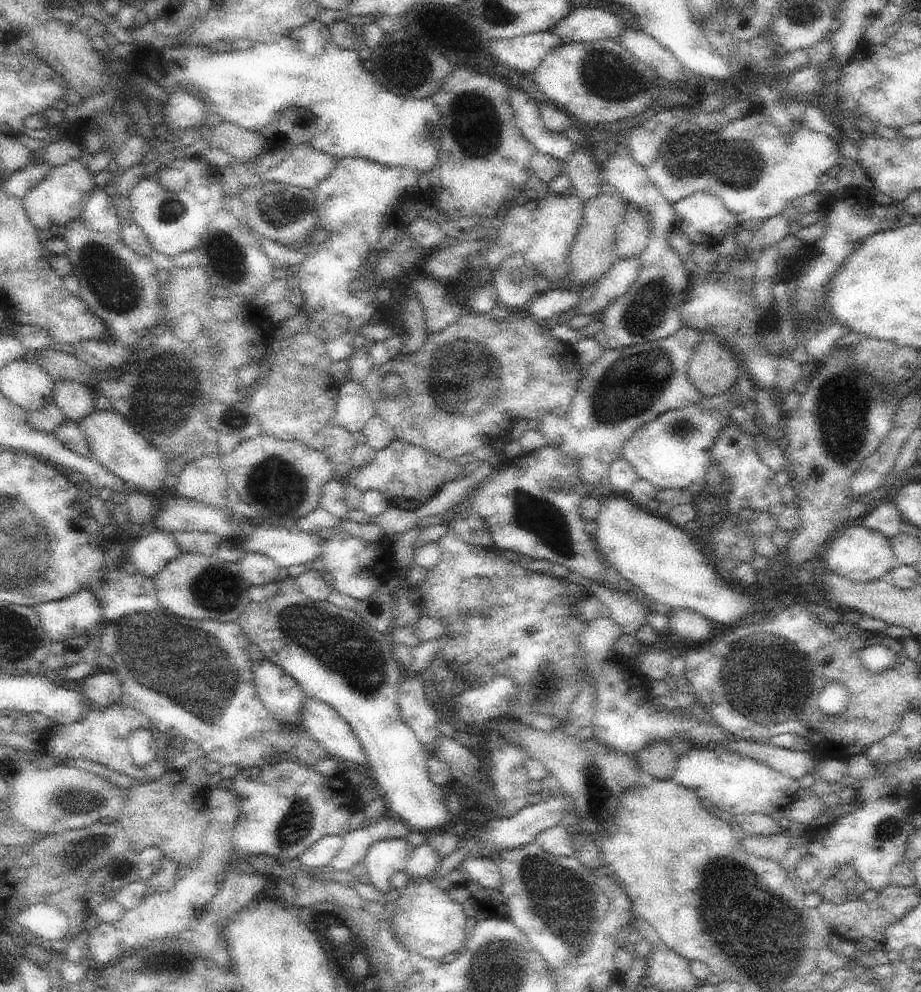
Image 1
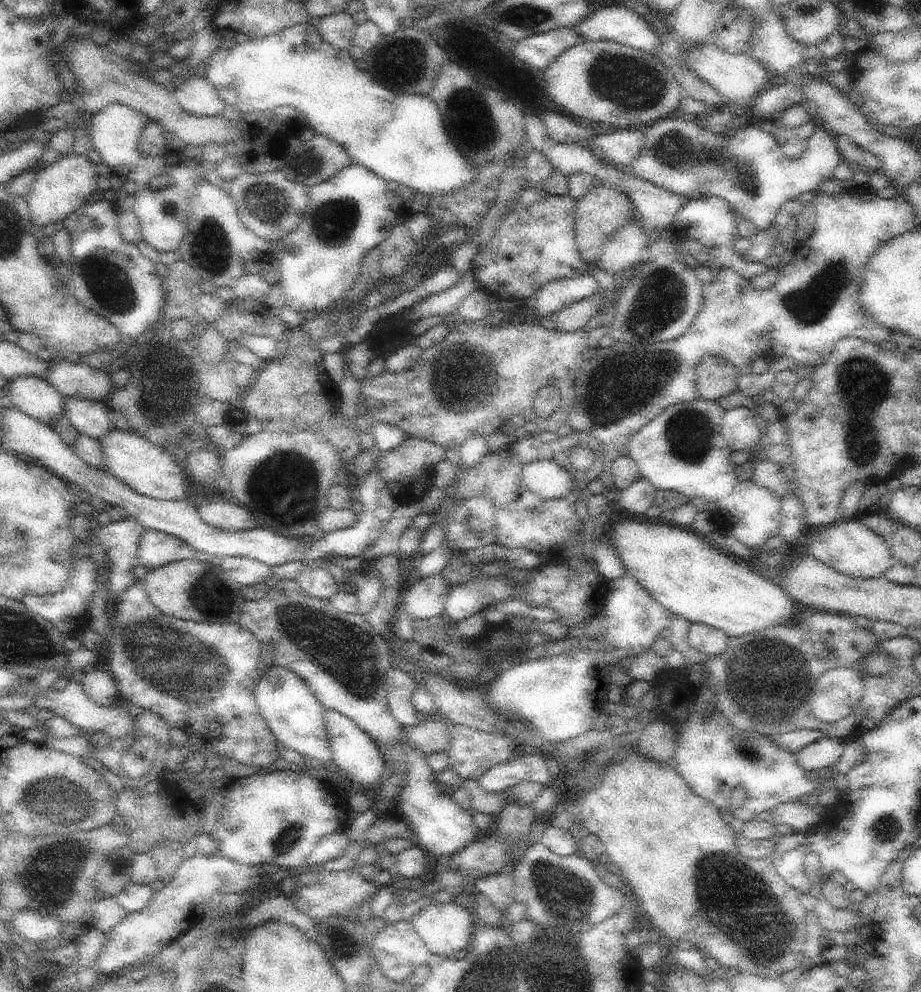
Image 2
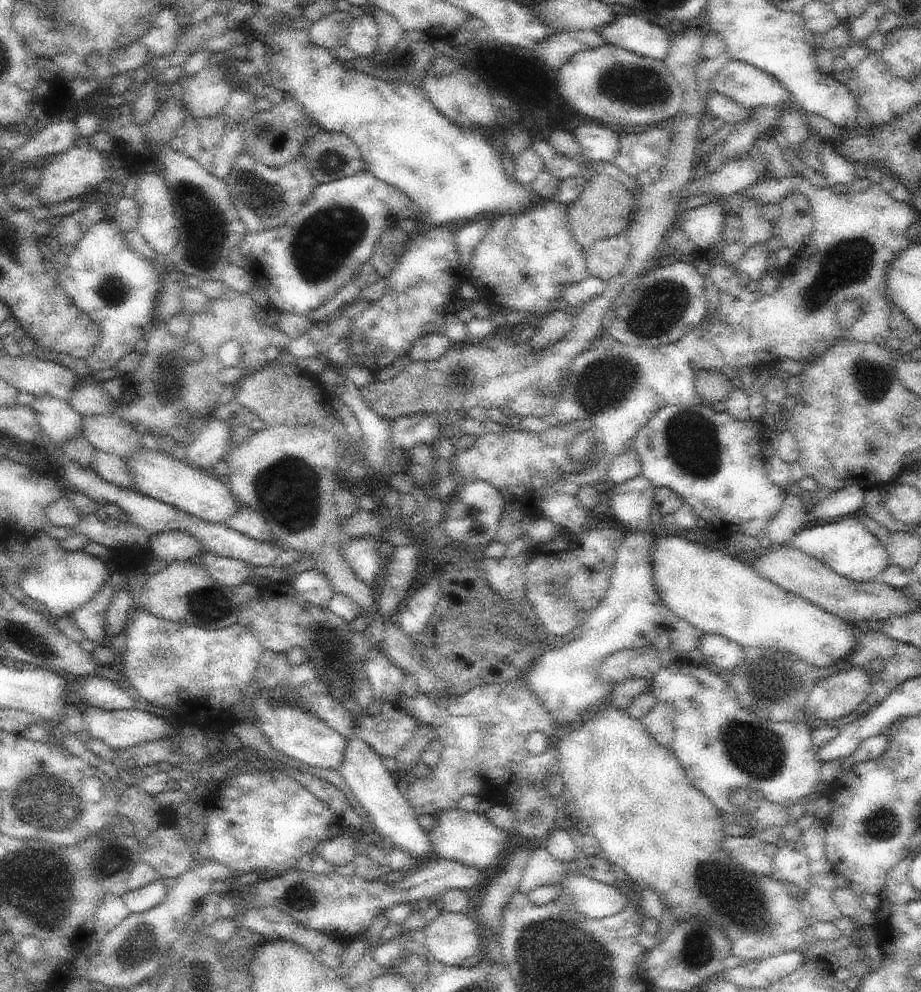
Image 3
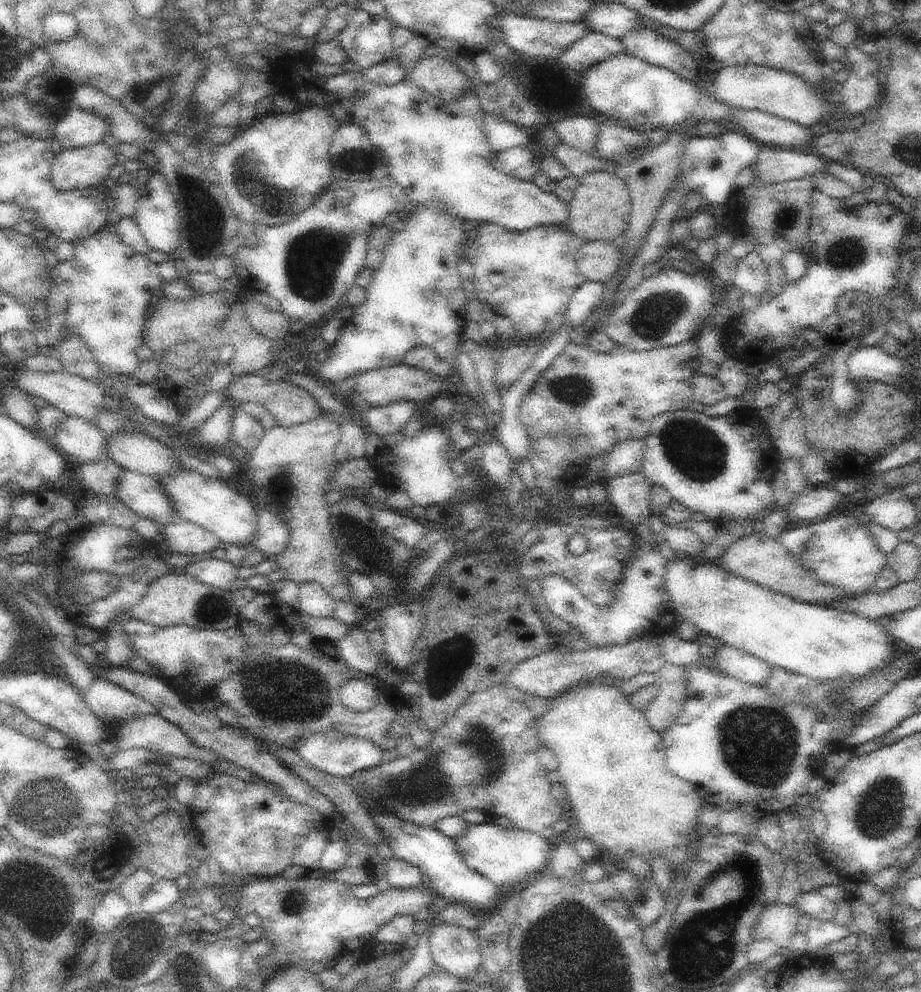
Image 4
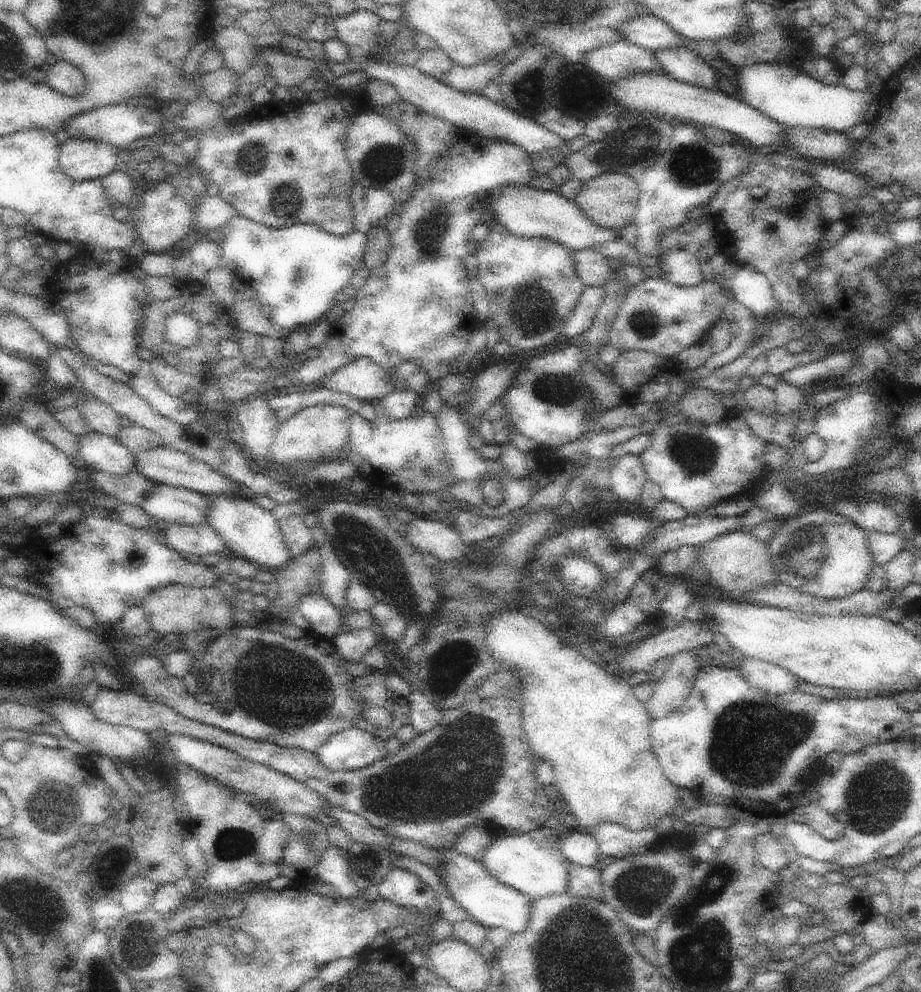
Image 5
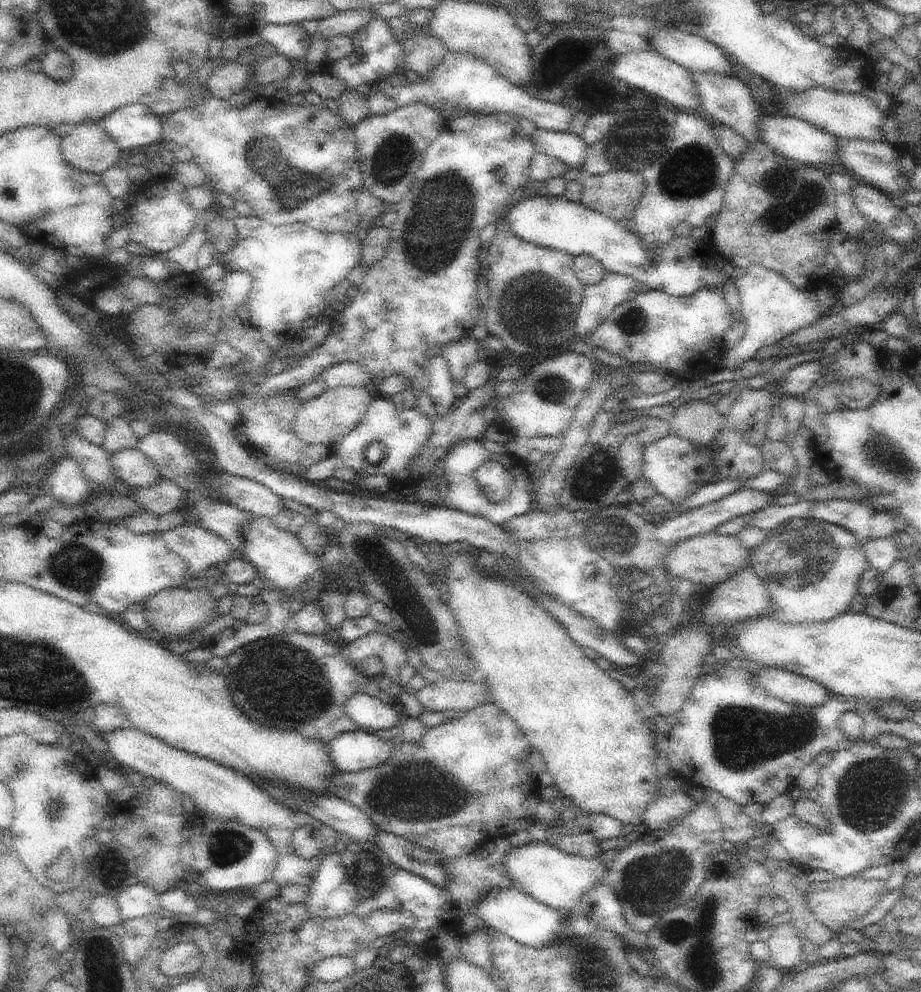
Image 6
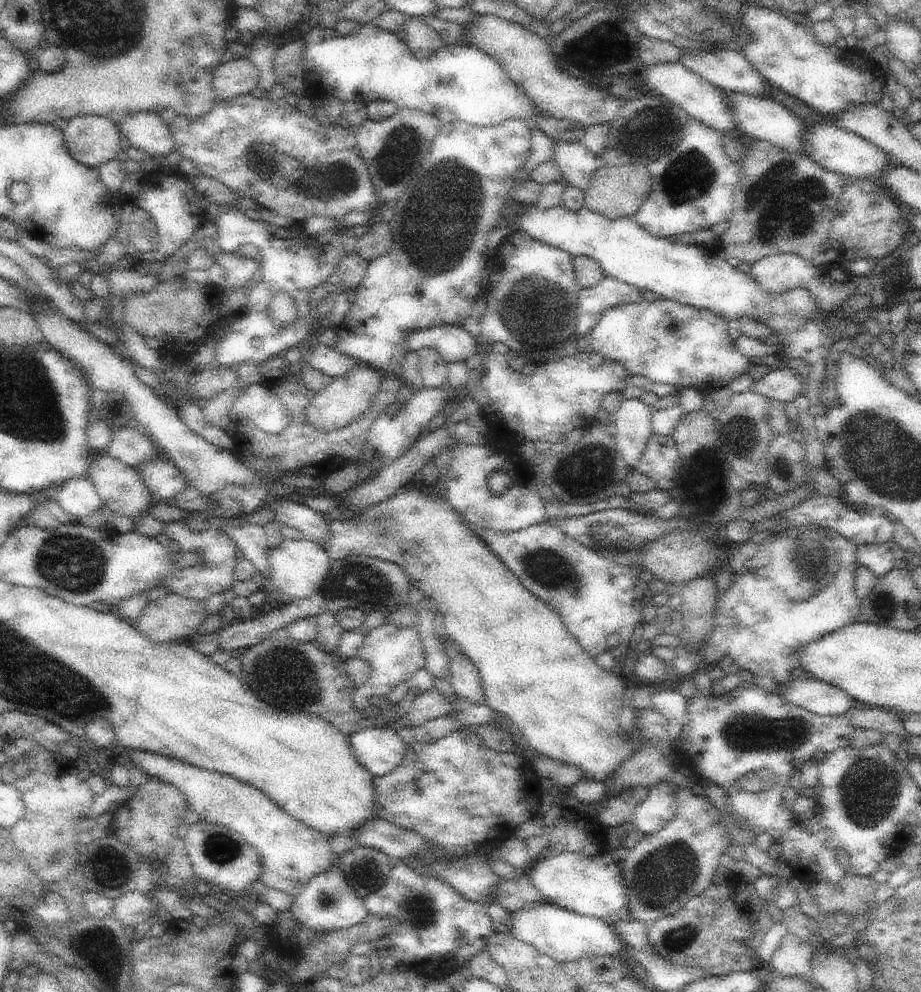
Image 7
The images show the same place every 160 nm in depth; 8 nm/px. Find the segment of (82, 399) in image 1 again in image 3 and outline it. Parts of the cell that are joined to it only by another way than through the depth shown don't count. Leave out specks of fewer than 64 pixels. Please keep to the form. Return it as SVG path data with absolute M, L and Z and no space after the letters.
M116 413L83 416L82 436L95 449L117 454L124 460L142 448L139 435Z

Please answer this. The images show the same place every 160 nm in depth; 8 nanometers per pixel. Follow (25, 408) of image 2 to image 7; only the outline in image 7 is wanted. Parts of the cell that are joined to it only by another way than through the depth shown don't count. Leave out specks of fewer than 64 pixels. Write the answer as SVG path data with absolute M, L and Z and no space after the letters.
M161 456L136 465L135 469L151 490L155 502L165 502L189 486L183 472L172 461Z

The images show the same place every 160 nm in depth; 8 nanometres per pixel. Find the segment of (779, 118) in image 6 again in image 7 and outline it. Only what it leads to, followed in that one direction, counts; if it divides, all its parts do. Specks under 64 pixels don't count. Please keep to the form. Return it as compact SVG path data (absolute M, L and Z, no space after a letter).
M816 123L809 126L803 136L803 142L805 143L805 152L816 164L840 173L843 177L869 178L878 181L881 178L881 172L887 165L887 160L890 158L888 153L858 136L858 133L844 130L834 123Z

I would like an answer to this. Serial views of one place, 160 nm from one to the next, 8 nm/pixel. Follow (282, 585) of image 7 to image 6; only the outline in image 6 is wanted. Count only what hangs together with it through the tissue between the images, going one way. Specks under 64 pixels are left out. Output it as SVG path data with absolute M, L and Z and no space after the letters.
M254 515L249 517L251 521L242 525L243 545L241 549L245 558L255 566L258 575L266 579L270 586L295 589L320 572L321 556L308 552L295 534L278 528L268 517Z

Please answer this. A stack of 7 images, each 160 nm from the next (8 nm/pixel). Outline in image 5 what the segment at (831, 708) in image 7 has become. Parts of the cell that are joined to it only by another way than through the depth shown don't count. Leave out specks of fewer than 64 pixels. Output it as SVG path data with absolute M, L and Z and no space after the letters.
M743 657L734 664L750 686L770 694L784 694L797 690L796 685L800 682L789 670L768 661Z

